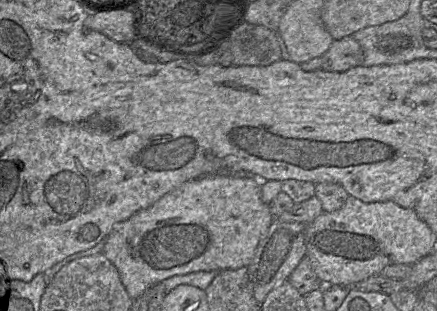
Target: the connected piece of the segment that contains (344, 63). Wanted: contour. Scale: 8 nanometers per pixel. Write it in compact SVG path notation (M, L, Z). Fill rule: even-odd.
M348 36L333 41L326 53L321 57L321 70L328 72L344 72L361 66L364 54L362 46L355 38Z

